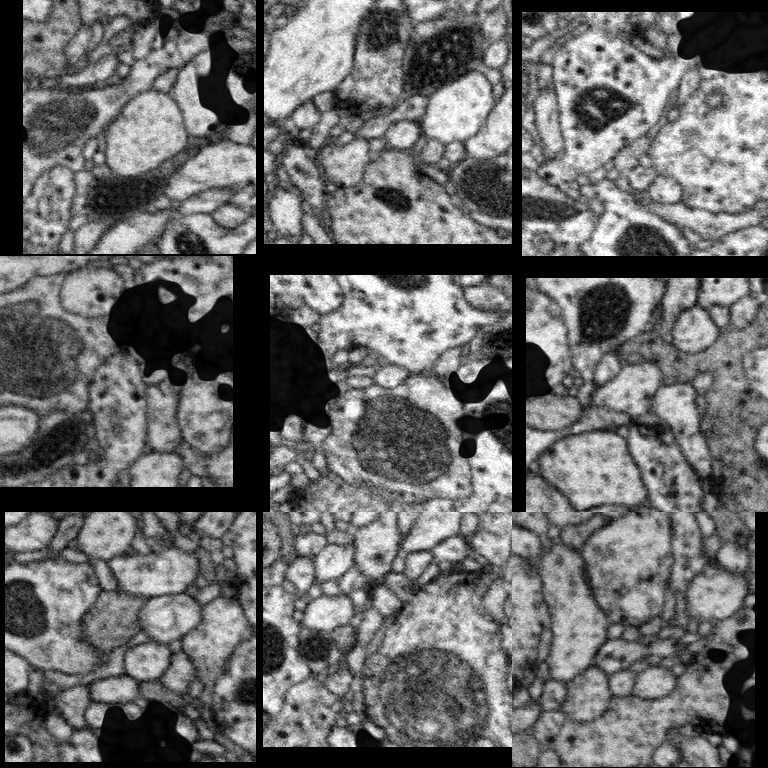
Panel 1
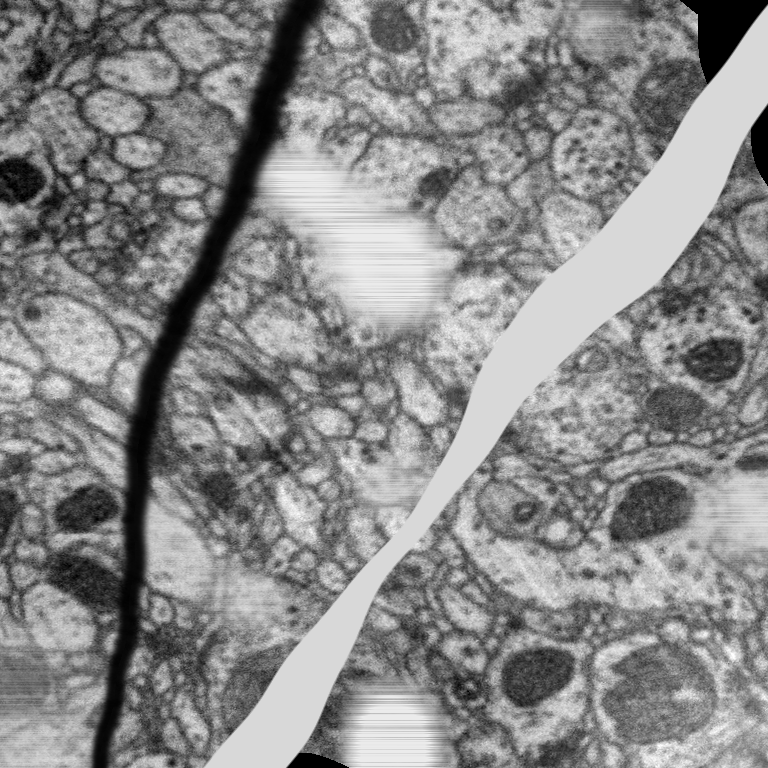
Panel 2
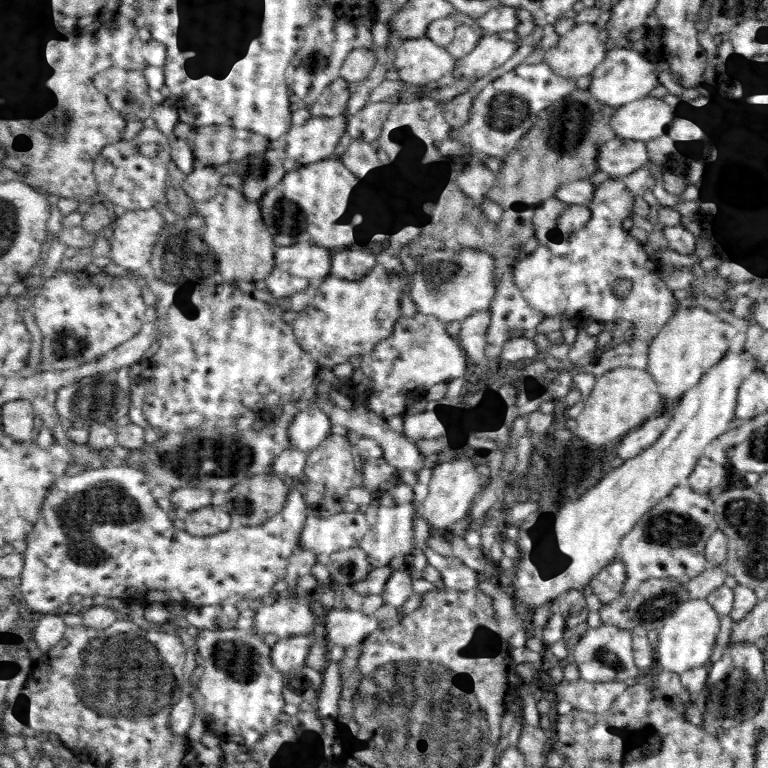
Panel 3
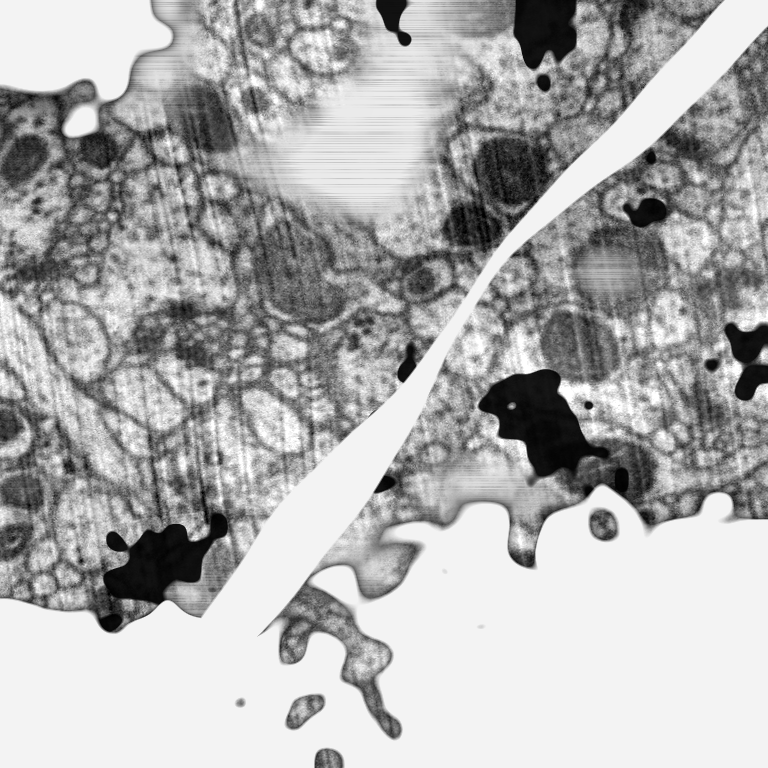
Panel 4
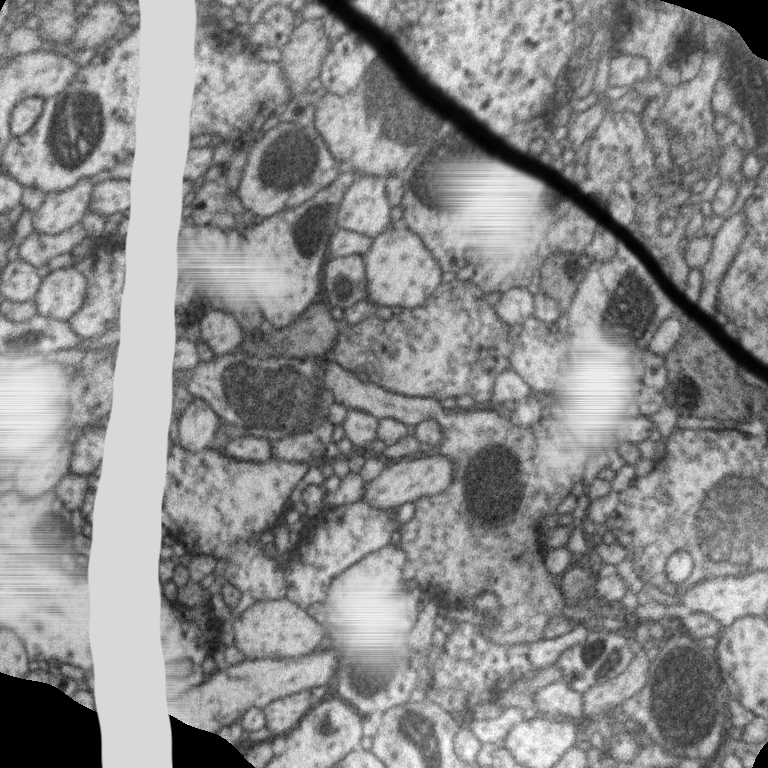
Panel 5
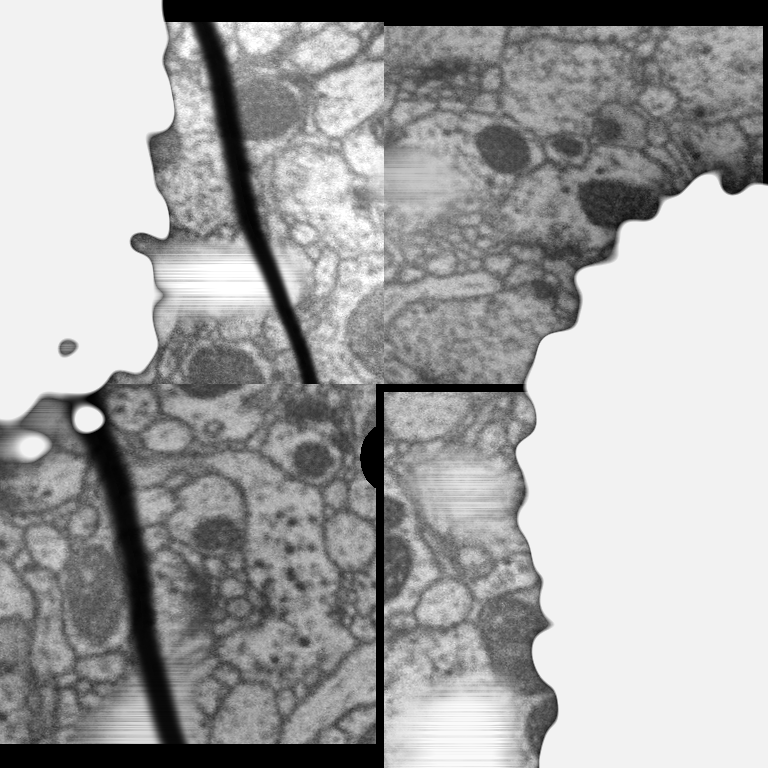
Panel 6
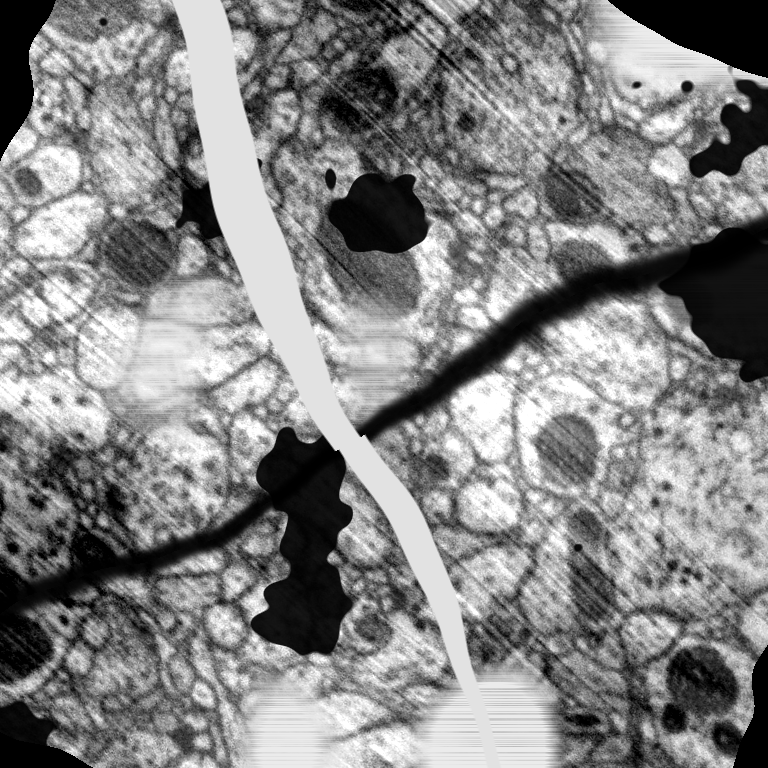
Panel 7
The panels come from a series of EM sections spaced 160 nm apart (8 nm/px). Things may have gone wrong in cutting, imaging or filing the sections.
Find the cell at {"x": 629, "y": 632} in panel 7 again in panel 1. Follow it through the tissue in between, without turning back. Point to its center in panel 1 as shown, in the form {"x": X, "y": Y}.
{"x": 155, "y": 475}

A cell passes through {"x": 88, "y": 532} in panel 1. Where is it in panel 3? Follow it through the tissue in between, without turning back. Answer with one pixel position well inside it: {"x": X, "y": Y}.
{"x": 579, "y": 51}

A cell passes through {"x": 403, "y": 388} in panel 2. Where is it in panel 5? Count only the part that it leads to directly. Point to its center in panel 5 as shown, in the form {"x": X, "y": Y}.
{"x": 514, "y": 307}

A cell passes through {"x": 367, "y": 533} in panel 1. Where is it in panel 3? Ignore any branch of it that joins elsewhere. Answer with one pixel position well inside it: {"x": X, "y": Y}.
{"x": 389, "y": 534}

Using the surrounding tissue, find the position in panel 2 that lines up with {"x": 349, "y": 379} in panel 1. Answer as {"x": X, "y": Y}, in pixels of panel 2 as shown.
{"x": 704, "y": 631}

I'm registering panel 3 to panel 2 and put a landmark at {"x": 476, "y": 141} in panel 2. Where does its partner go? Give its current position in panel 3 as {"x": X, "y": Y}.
{"x": 243, "y": 166}

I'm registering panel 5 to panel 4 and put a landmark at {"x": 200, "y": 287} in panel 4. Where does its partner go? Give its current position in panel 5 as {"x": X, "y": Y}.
{"x": 265, "y": 500}

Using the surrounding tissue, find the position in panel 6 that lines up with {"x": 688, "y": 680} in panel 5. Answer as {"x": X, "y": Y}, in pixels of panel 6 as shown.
{"x": 219, "y": 377}

